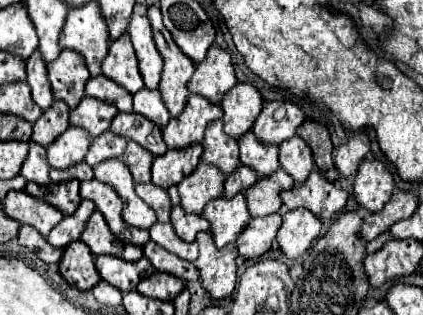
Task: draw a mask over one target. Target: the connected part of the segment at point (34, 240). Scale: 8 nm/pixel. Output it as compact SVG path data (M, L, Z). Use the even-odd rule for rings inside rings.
M21 226L19 228L19 244L25 246L27 250L33 250L43 262L47 264L55 264L61 260L61 254L63 250L61 248L53 248L35 228L29 228L29 226Z

